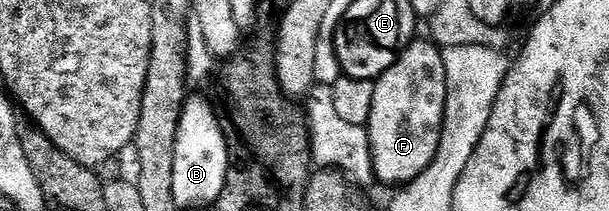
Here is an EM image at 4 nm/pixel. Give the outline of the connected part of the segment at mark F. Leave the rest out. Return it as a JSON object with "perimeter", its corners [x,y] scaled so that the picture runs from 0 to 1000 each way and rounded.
{"perimeter":[[[680,185],[624,365],[614,412],[614,507],[601,597],[611,720],[611,810],[619,863],[662,886],[713,754],[726,659],[732,526],[732,299],[721,213]]]}

